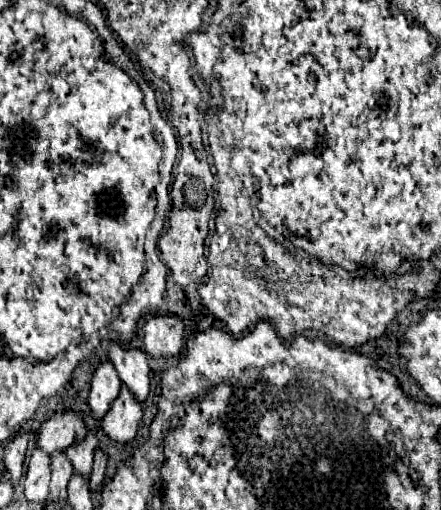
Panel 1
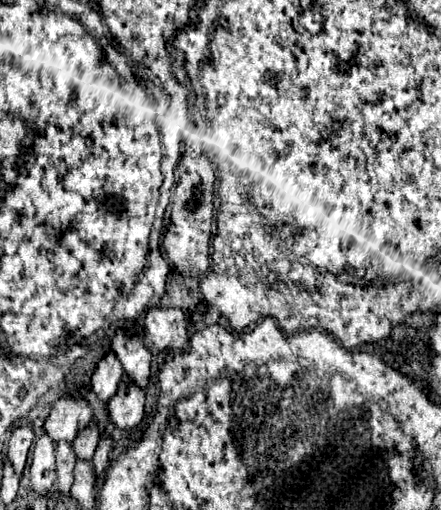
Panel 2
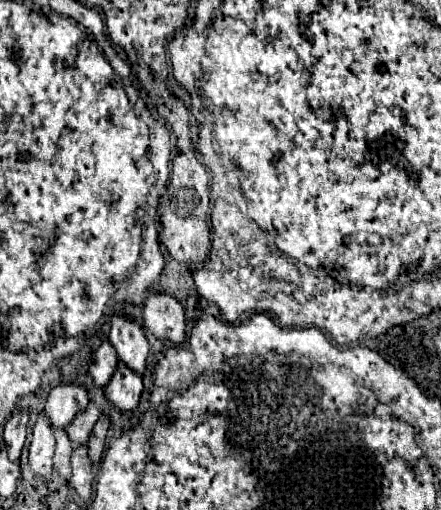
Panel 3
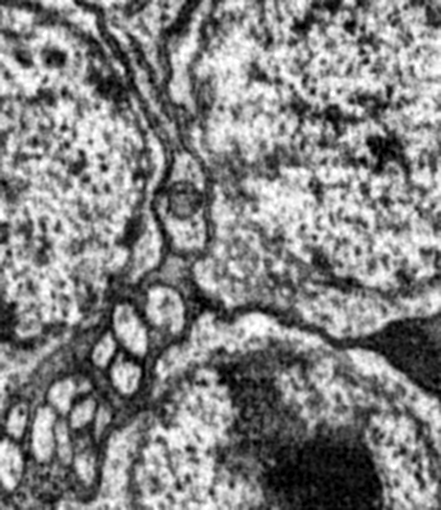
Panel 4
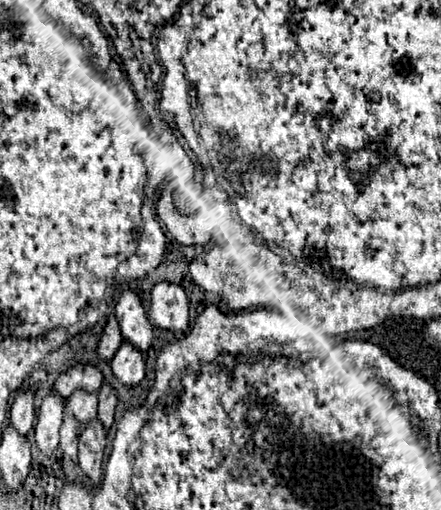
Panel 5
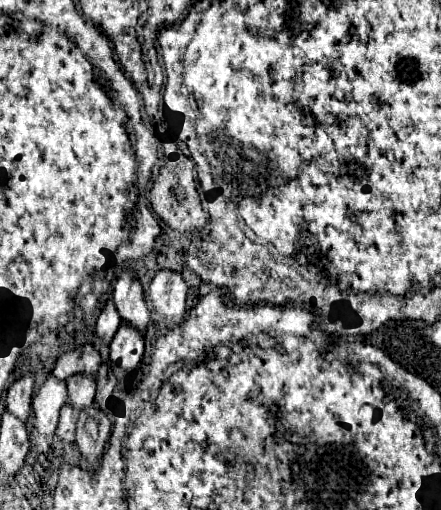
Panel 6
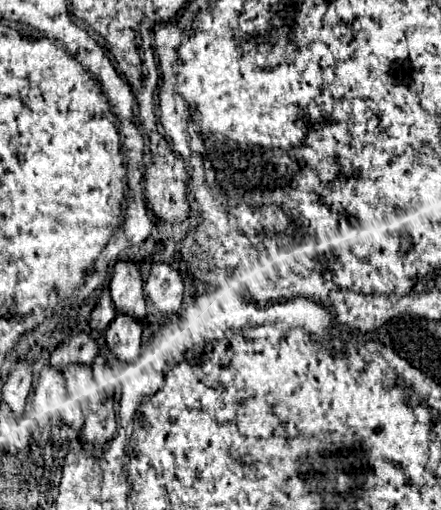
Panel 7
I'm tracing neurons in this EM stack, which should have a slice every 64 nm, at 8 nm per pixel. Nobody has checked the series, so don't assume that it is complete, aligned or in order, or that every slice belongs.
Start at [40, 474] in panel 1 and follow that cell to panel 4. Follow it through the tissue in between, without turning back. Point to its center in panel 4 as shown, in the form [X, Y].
[43, 444]

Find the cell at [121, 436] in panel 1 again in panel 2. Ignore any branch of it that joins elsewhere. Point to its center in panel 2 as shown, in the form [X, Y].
[127, 411]

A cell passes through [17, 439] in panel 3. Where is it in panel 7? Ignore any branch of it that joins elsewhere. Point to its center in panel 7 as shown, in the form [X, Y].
[17, 388]

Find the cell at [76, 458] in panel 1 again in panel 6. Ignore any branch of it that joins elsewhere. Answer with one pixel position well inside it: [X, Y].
[82, 389]

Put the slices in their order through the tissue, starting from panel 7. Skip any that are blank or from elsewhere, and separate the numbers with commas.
7, 6, 5, 4, 3, 2, 1

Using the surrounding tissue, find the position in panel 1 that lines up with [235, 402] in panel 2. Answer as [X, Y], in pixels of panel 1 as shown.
[231, 400]

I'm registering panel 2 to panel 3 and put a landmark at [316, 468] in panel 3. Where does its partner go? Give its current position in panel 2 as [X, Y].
[320, 470]

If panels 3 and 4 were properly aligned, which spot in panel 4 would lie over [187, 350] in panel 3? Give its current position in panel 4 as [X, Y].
[187, 350]

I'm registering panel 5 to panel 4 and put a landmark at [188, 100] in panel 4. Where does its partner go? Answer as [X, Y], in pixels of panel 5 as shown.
[185, 96]

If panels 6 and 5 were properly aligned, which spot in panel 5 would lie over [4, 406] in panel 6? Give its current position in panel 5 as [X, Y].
[7, 410]

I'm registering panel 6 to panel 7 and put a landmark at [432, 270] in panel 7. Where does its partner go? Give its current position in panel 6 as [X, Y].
[427, 272]

